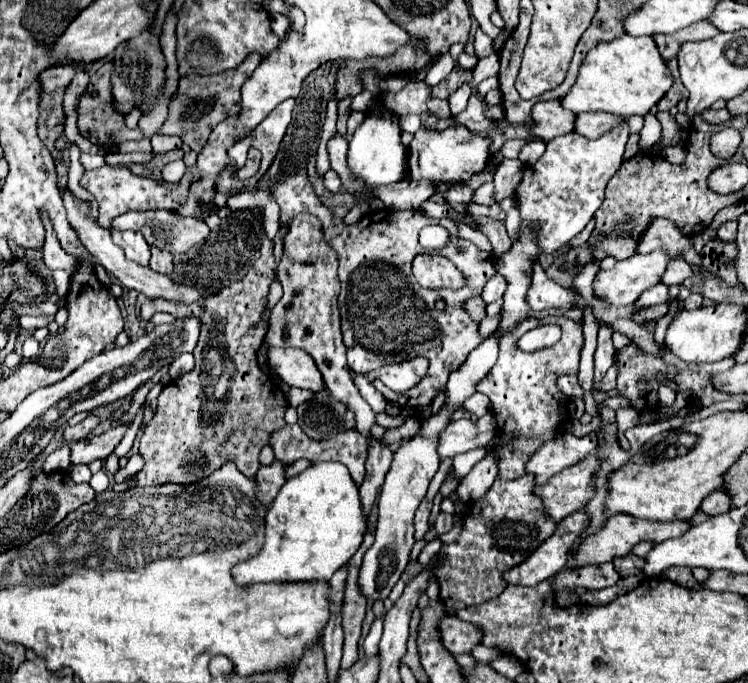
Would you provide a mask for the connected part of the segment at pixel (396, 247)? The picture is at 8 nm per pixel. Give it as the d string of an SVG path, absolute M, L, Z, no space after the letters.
M305 172L285 178L283 184L275 186L273 194L281 206L281 230L287 230L291 216L297 216L299 212L311 212L321 220L323 236L339 256L339 312L349 368L357 374L367 374L389 362L425 356L429 360L427 374L417 386L399 394L397 404L403 408L429 404L437 390L445 388L443 368L447 368L447 374L455 370L455 360L465 360L467 354L483 340L477 324L471 322L463 304L468 298L481 295L487 280L495 276L495 266L489 254L481 252L473 242L461 238L455 238L445 248L437 250L439 256L449 258L469 280L469 284L459 292L443 292L443 300L449 304L449 308L447 312L437 312L435 300L439 298L439 290L421 288L411 276L411 262L417 256L417 250L425 252L425 248L419 244L419 230L423 226L441 224L453 236L457 236L459 226L455 220L425 220L427 216L421 210L379 210L369 212L357 224L345 226L341 220L335 220L333 214L319 202Z

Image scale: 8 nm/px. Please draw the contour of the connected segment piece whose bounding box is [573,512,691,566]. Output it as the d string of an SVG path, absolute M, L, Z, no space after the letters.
M623 512L619 516L611 516L605 524L605 528L601 532L597 532L595 536L589 536L587 540L581 542L579 550L573 554L575 564L583 566L583 564L599 564L599 562L609 562L617 556L627 556L631 554L633 546L639 542L665 542L669 538L677 538L683 532L687 532L687 528L691 528L689 520L671 520L671 522L653 522L653 520L635 520L635 516L623 516Z

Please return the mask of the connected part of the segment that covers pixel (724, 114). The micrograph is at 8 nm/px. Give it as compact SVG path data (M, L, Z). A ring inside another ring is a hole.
M709 108L709 110L699 112L697 116L703 116L703 120L707 120L709 124L721 124L721 122L725 122L725 120L731 118L729 112L727 112L727 108L723 108L723 110L713 110L713 108Z

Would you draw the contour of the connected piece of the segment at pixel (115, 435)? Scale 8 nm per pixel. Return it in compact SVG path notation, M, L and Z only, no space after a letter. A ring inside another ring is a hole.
M125 422L125 424L119 424L99 436L89 436L85 440L75 442L71 446L73 464L89 464L97 458L105 460L113 452L113 448L117 446L117 442L121 442L121 438L129 430L129 426L131 426L131 422Z

